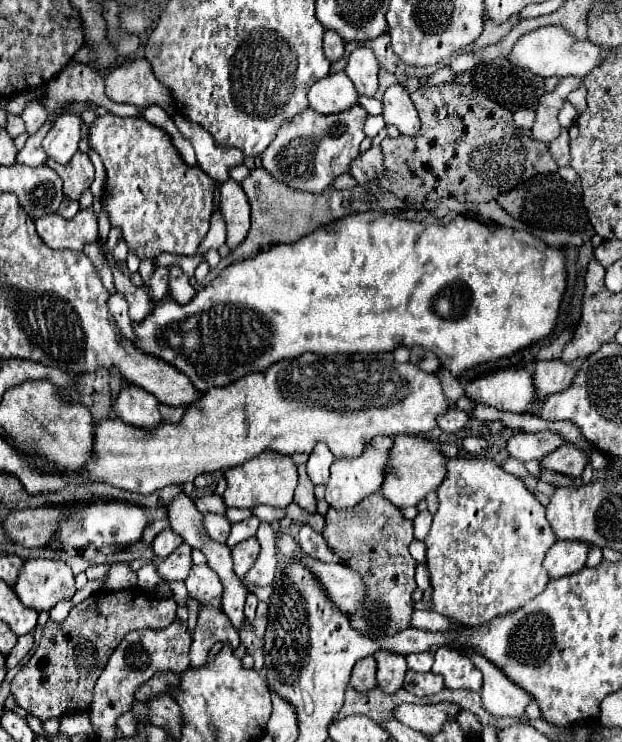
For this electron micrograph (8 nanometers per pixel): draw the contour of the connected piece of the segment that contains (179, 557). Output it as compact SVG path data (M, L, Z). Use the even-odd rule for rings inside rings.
M181 544L169 558L165 558L159 564L159 574L165 580L185 580L189 574L193 560L191 560L191 546L189 544Z

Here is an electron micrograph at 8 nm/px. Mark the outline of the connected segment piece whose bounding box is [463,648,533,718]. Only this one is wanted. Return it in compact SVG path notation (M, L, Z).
M475 648L463 652L469 652L473 664L483 672L483 688L481 688L483 708L493 716L521 718L525 714L527 704L533 702L531 694L525 692L525 688L519 688L519 684L515 684L501 668L497 668Z

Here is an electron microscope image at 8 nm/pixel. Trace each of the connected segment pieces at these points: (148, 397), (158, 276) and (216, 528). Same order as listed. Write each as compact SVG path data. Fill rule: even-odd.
M133 384L121 386L111 408L125 424L131 424L131 426L155 428L161 422L155 396Z
M157 268L153 278L151 278L151 294L153 294L153 300L163 300L169 292L169 268Z
M205 514L205 528L213 540L219 540L223 544L231 530L231 524L223 514Z

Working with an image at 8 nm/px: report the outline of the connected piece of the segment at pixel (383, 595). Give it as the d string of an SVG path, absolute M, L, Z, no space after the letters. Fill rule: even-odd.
M381 492L371 494L355 508L329 508L325 522L327 526L323 536L327 544L337 552L341 564L347 564L361 572L363 582L369 588L367 604L363 604L363 608L351 616L351 626L375 640L395 636L411 628L411 592L417 588L417 562L409 554L409 542L413 540L413 522L407 520L401 510L391 504Z

